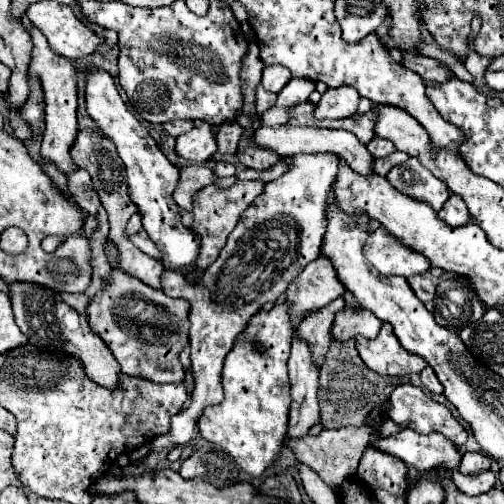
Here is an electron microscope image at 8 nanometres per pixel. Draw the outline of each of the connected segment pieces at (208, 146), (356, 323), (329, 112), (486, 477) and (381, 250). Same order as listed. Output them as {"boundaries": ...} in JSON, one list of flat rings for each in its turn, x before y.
{"boundaries":[[[199,123,189,133,177,137,177,155,191,163,205,163,215,153,217,153,217,143,209,123]],[[347,307,335,315,333,339,349,341,349,339,355,339,357,335,361,335,365,339,373,339,373,337,377,337,379,327,381,327,381,321,373,313,369,313,365,309]],[[347,85,327,89,315,107,315,117,317,119,345,119,357,113,361,95]],[[489,469,485,473,477,473,477,475,463,475,459,471,451,473,451,481,465,493,465,495,481,495,485,491,491,491,497,477,495,473]],[[381,227,365,241,363,255,381,275,411,277,429,271,429,259,421,257,421,253,413,253]]]}

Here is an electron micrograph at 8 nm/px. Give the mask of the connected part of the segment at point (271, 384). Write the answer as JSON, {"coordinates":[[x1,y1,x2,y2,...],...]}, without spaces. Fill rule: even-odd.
{"coordinates":[[281,303,271,311,261,309,255,313,225,357,221,373,225,393,223,401,205,409,197,421,203,439,223,447,237,465,253,477,261,477,263,471,279,457,281,441,287,435,291,405,287,359,291,339,293,323,289,321,289,305],[253,341,257,341,257,345,253,345]]}

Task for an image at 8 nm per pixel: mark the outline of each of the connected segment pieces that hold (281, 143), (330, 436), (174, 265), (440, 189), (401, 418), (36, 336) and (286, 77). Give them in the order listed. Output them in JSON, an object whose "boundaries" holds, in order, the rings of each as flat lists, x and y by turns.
{"boundaries":[[[275,125,275,127,259,127,253,141,259,147,267,147,277,151,281,157,291,157,297,153,335,153,343,159,355,173,371,175,375,157,367,151,367,147,349,131,335,129,313,129,313,127,291,127,291,125]],[[369,425,363,427,343,427,343,429,335,429,335,431,321,431,317,437,301,437,301,439,285,439,285,447,289,447,295,457,309,465,333,491,337,491,337,487,351,475,355,475,359,459,367,447,369,441,373,441,377,435,373,433,373,429]],[[97,67,89,71,85,79,85,101,87,101,87,113,95,121,101,135,115,143,117,155,125,165,129,195,133,203,139,205,139,211,143,215,143,229,149,233,149,237,163,253,163,267,181,273,193,271,193,263,199,253,199,237,183,225,179,217,179,207,172,197,173,189,179,183,179,169,161,153,159,145,149,135,149,131,141,127,141,123,123,103,113,83,113,77,107,71,101,71]],[[411,157,403,165,393,167,387,179,397,191,415,197,417,201,429,203,435,211,439,211,449,199,447,185,437,177,433,177,415,157]],[[403,383,391,393,391,409,389,417,403,427,409,427,417,433,443,433,455,445,463,445,467,441,467,431,461,423,451,415,445,405,439,405,431,397,427,397,419,387,411,383]],[[13,283,9,297,13,303,15,321,31,345,55,347,67,355,81,359,85,375,93,383,101,387,117,389,121,379,121,369,117,365,117,359,111,355,109,347,101,341,101,337,91,331,87,317,79,315,73,307,69,307,57,291,43,285,35,285,35,283]],[[271,65,271,67,265,67,263,69,261,85,265,87,265,91,279,93,289,81,291,81,291,73,283,65]]]}

